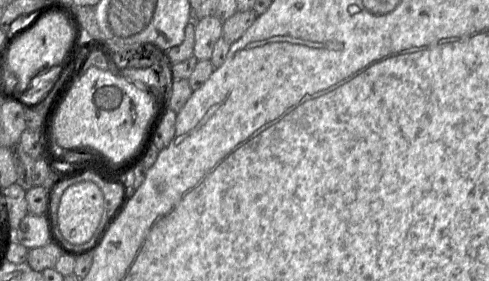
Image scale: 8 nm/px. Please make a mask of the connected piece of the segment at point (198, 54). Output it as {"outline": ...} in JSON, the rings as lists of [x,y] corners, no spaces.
{"outline":[[[216,16],[194,19],[195,41],[193,56],[198,60],[210,60],[216,42],[223,35],[223,22]]]}

